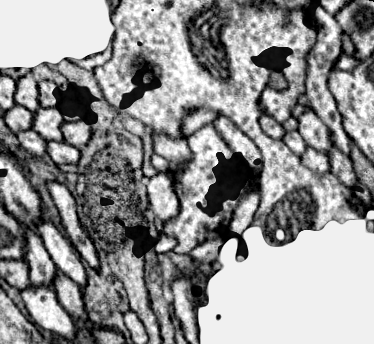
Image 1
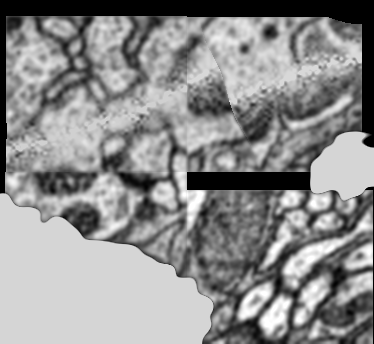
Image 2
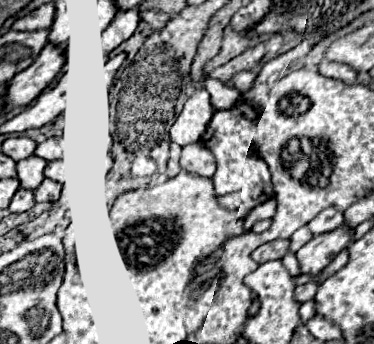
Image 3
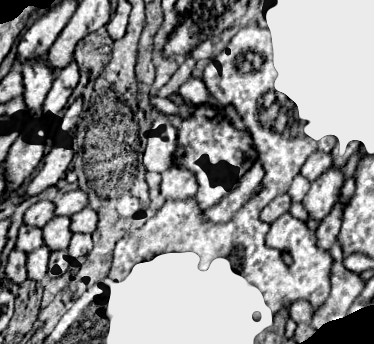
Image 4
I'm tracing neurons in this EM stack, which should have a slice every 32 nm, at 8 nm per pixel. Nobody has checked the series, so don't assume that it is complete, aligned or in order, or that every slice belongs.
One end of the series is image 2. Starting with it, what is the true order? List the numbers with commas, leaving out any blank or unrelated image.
2, 3, 4, 1

